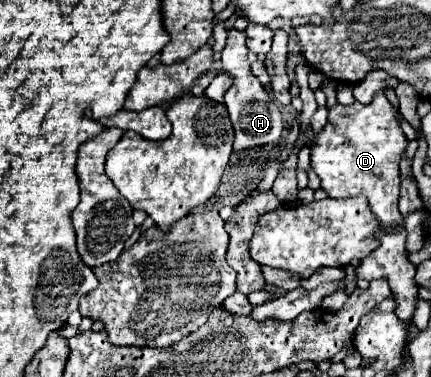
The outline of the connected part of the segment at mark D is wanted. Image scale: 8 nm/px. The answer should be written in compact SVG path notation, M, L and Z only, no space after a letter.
M377 92L373 96L373 102L363 106L359 102L353 102L351 106L335 104L329 108L327 124L325 128L315 136L315 144L311 144L311 170L321 178L321 188L333 196L333 198L345 198L349 194L363 194L367 198L367 204L371 212L377 216L379 222L383 222L385 228L401 230L401 212L397 208L399 202L399 160L407 146L407 138L399 126L397 108L393 108L383 92Z

